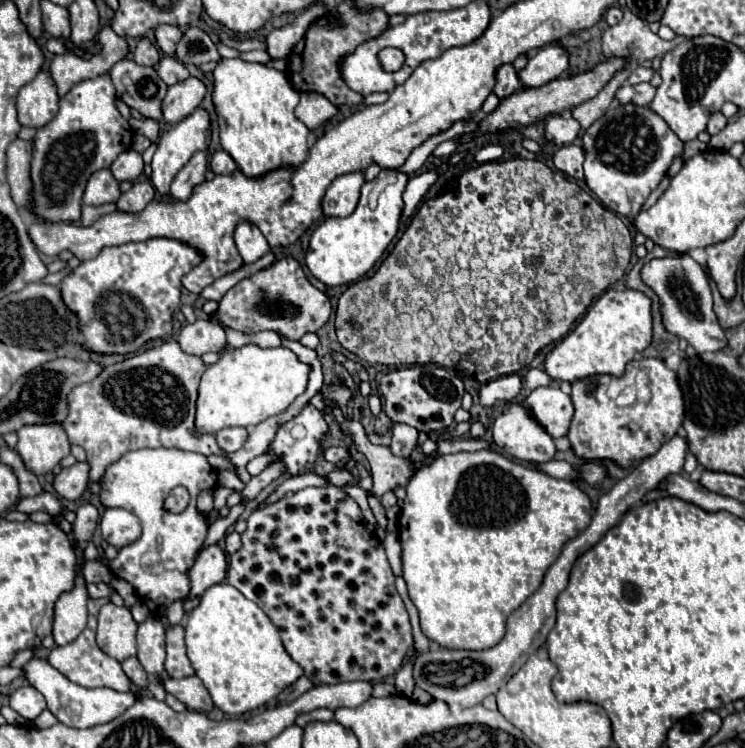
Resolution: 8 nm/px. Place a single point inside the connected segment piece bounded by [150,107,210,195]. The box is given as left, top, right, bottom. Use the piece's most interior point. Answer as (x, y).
(180, 141)

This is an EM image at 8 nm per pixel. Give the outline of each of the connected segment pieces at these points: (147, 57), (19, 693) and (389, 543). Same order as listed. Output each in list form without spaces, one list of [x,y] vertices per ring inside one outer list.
[[[142,37],[142,39],[138,41],[136,49],[134,49],[134,61],[136,61],[138,65],[152,65],[152,67],[158,65],[160,53],[158,53],[158,49],[156,49],[156,43],[150,41],[150,39],[146,39],[146,37]]]
[[[20,687],[10,695],[10,707],[24,719],[34,721],[46,709],[46,701],[34,687]]]
[[[386,537],[384,549],[386,549],[386,555],[388,555],[388,561],[390,561],[390,565],[392,565],[394,575],[400,575],[400,573],[402,573],[402,563],[400,563],[400,541],[398,541],[398,539],[392,539],[392,537]]]

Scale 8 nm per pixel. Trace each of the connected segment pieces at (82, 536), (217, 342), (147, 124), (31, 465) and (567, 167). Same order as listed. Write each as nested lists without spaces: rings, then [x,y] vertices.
[[[84,503],[76,511],[76,521],[74,521],[74,541],[84,549],[88,539],[92,539],[92,533],[98,523],[98,509],[92,503]]]
[[[196,319],[194,323],[182,327],[178,335],[178,345],[184,349],[184,353],[198,357],[210,351],[222,355],[226,347],[226,331],[222,325],[210,319]]]
[[[130,119],[130,125],[132,125],[132,129],[136,131],[136,133],[140,133],[140,135],[144,135],[144,137],[148,137],[150,141],[158,141],[158,123],[154,121],[154,119],[146,119],[146,121],[138,121],[138,119]]]
[[[60,423],[24,425],[18,431],[16,451],[26,469],[36,475],[46,475],[70,453],[70,441]]]
[[[570,143],[570,145],[564,145],[560,147],[554,157],[554,167],[566,175],[570,175],[572,179],[578,179],[582,181],[584,179],[584,171],[582,171],[582,163],[584,163],[584,151],[580,145],[576,143]]]

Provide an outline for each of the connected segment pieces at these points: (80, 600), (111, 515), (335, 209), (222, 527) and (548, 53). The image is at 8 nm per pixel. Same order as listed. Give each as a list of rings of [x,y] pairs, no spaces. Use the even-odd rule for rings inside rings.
[[[82,575],[76,579],[76,587],[64,593],[54,607],[54,641],[56,645],[66,645],[74,641],[86,627],[86,585]]]
[[[106,509],[100,519],[100,529],[102,537],[116,549],[134,543],[142,533],[138,517],[126,509]]]
[[[346,173],[336,177],[322,197],[324,217],[348,217],[360,199],[360,187],[364,185],[364,173]]]
[[[238,503],[236,507],[232,507],[232,509],[230,509],[230,513],[228,513],[226,517],[216,519],[216,521],[210,525],[210,531],[208,531],[208,537],[206,537],[204,547],[206,547],[206,545],[212,545],[212,543],[216,543],[216,541],[220,541],[220,539],[224,539],[226,531],[236,523],[236,519],[240,517],[240,513],[242,513],[242,511],[244,511],[244,505],[242,505],[242,503]]]
[[[546,45],[538,49],[530,59],[526,69],[518,75],[524,87],[540,87],[552,79],[558,79],[562,71],[570,67],[570,53],[560,45]]]

